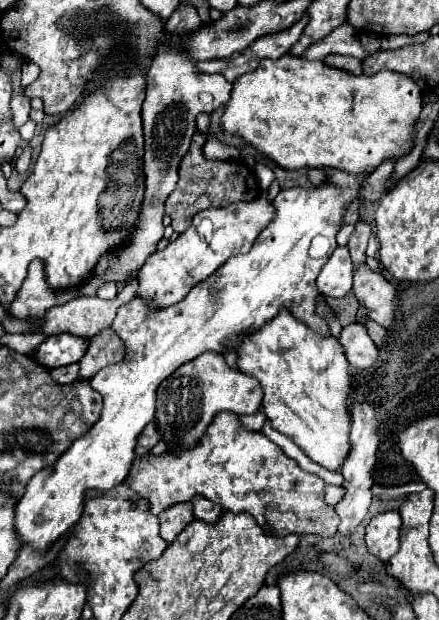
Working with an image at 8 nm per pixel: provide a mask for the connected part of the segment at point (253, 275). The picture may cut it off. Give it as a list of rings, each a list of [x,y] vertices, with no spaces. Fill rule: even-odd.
[[[328,169],[328,185],[322,187],[292,187],[278,193],[274,199],[276,215],[272,223],[258,235],[252,249],[244,255],[230,257],[214,275],[192,287],[188,297],[176,305],[170,305],[166,309],[150,309],[142,299],[132,299],[130,303],[122,305],[116,313],[116,319],[112,323],[112,329],[122,337],[126,345],[126,359],[118,365],[108,365],[102,371],[98,371],[90,385],[104,397],[104,409],[100,421],[80,439],[74,441],[74,445],[54,463],[54,467],[45,467],[28,483],[24,497],[16,505],[16,535],[22,541],[22,545],[32,547],[36,553],[46,553],[58,539],[62,539],[82,517],[84,499],[90,489],[112,489],[114,485],[120,485],[132,467],[132,461],[136,457],[134,447],[136,439],[142,433],[142,429],[154,419],[154,407],[156,407],[156,391],[160,383],[172,375],[180,365],[186,361],[192,361],[194,357],[202,355],[204,351],[216,351],[222,353],[224,347],[236,349],[238,343],[246,333],[258,331],[264,323],[268,323],[280,307],[286,307],[296,319],[304,321],[308,327],[312,327],[318,333],[326,333],[328,325],[322,317],[316,315],[316,299],[320,295],[316,287],[316,277],[324,263],[336,249],[336,233],[342,227],[342,215],[346,211],[348,201],[356,199],[360,185],[368,179],[368,173],[364,175],[350,175],[344,171],[332,171]]]

